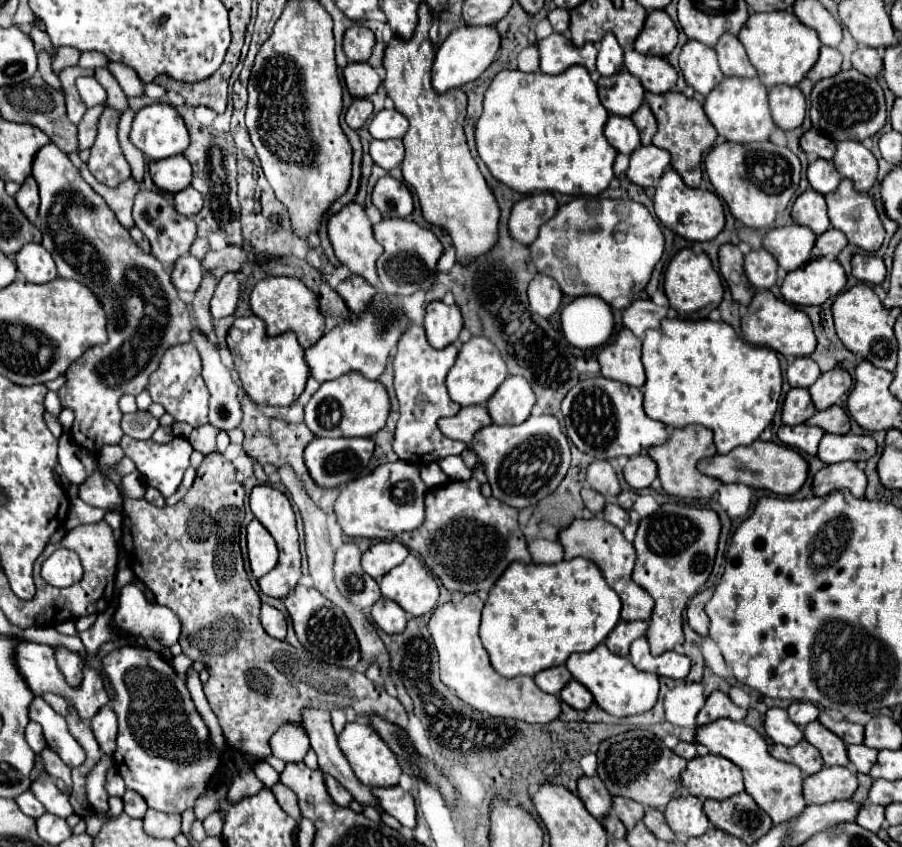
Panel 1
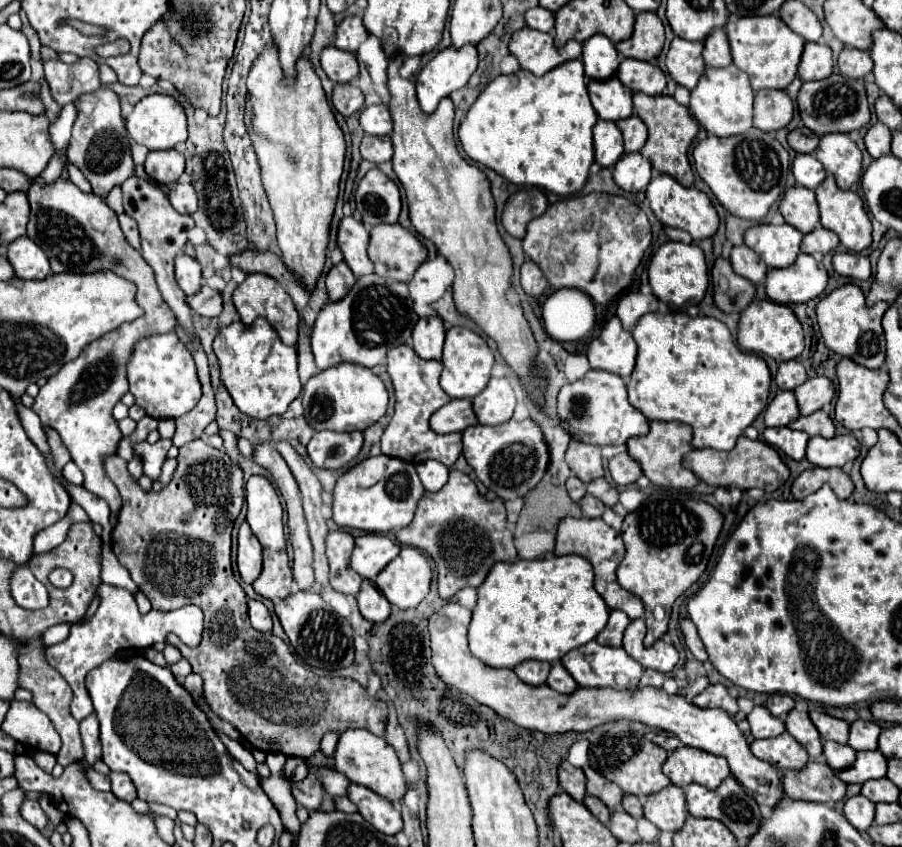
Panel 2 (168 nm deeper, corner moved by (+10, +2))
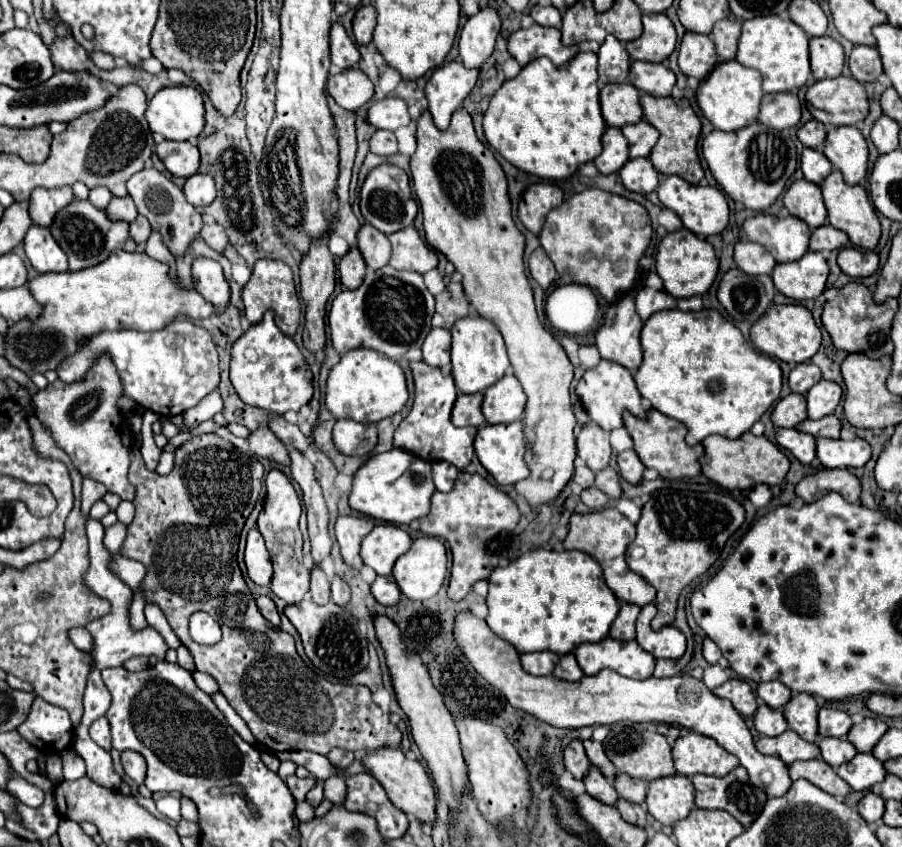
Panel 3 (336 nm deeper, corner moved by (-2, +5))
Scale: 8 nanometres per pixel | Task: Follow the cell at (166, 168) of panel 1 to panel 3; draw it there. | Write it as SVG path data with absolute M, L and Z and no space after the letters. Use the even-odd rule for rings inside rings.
M163 140L157 144L157 156L173 176L189 178L199 168L199 148L191 142Z

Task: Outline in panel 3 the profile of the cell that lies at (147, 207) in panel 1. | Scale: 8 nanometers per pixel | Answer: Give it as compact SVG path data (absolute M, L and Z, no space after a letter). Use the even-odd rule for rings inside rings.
M143 168L141 172L133 174L127 180L127 190L129 190L139 214L143 214L149 220L151 228L163 236L163 242L167 244L171 254L183 256L183 252L193 242L195 234L203 228L203 218L201 218L199 210L185 200L183 190L177 188L165 174L161 174L155 168Z

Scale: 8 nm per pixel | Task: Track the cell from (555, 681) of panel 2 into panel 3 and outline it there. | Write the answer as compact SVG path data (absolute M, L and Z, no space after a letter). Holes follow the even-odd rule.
M565 654L561 656L557 668L553 670L553 676L561 678L561 680L567 680L567 682L577 682L583 678L583 670L579 668L577 660L575 660L575 654Z

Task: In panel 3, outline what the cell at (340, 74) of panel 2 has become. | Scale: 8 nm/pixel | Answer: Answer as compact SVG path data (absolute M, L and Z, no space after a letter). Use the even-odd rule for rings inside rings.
M333 22L331 26L331 62L339 66L341 70L357 66L361 54L355 48L355 42L347 36L345 28L339 22Z

